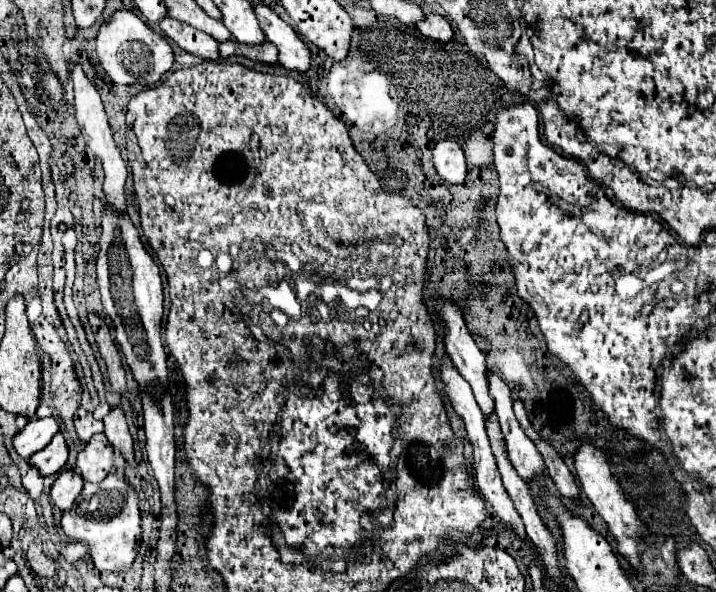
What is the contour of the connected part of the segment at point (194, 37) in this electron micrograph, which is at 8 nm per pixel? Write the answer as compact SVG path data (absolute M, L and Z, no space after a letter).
M163 18L159 22L159 28L167 34L167 38L171 38L189 54L205 60L219 60L219 42L211 40L211 36L205 32L199 32L189 24L179 24L179 20L173 18Z

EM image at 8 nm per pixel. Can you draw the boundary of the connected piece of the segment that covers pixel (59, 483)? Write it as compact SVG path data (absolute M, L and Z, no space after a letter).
M61 470L61 474L57 476L55 484L51 486L49 498L51 504L57 506L59 510L67 510L73 506L75 498L81 494L83 488L83 478L79 472L75 470Z

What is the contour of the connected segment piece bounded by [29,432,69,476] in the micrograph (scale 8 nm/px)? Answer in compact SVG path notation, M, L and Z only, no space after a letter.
M57 432L57 436L41 452L33 454L29 458L29 462L31 462L31 466L35 466L41 472L41 476L51 476L65 466L67 454L69 454L67 442L65 442L63 434Z

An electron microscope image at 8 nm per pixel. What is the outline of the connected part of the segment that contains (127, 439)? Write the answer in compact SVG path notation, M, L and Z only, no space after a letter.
M113 406L113 408L109 410L109 414L103 418L103 424L105 424L105 434L107 434L109 442L111 442L115 448L121 450L123 458L125 458L129 464L135 464L135 458L133 458L133 438L131 438L131 434L129 434L123 408L121 408L121 406Z

